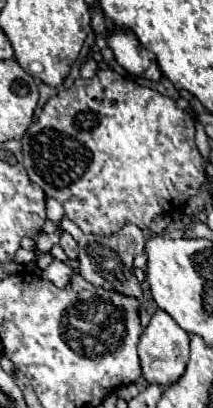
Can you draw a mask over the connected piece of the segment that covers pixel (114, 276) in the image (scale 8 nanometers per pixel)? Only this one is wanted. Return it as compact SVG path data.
M63 219L61 229L67 231L69 235L73 235L73 239L79 245L79 269L77 271L85 281L99 285L107 291L117 291L117 293L123 293L127 297L135 297L143 303L141 283L137 281L135 267L133 267L133 257L135 257L133 253L141 253L139 249L143 249L141 245L137 245L139 239L135 239L135 237L145 237L139 227L125 225L119 233L115 233L111 237L97 237L97 235L85 235L73 221Z

